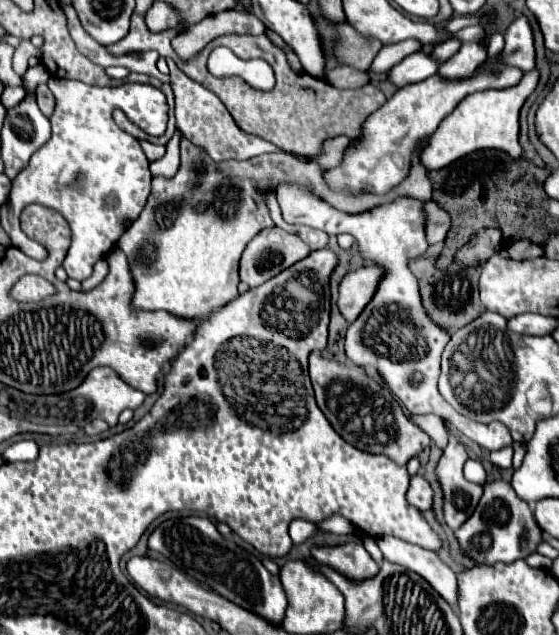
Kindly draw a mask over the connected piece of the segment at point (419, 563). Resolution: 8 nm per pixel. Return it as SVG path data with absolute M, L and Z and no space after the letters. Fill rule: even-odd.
M393 536L379 538L377 544L385 560L417 572L433 586L433 590L437 590L437 594L441 594L441 598L451 602L451 606L457 604L457 576L443 560L439 560L437 552L425 550Z

